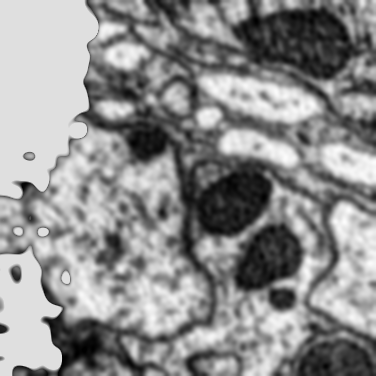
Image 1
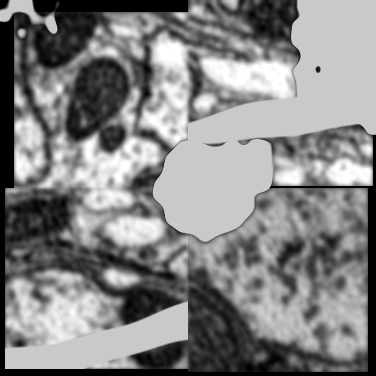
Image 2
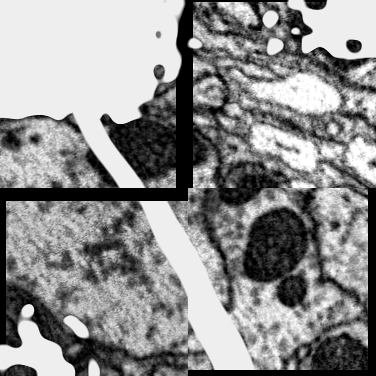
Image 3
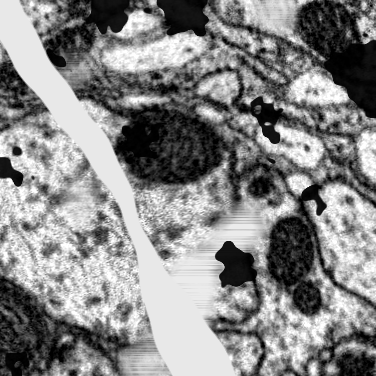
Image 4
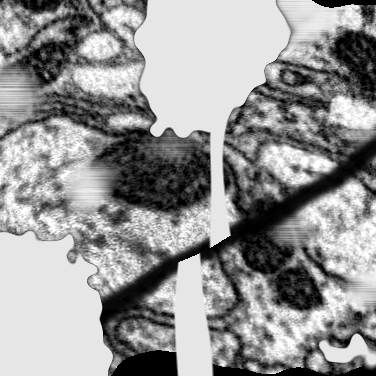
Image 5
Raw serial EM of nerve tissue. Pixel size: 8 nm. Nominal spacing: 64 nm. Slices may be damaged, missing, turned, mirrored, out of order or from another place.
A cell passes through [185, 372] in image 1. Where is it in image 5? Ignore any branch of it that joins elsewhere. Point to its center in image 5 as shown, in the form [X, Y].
[291, 300]

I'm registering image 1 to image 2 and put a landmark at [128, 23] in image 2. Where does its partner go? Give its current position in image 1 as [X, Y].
[301, 189]

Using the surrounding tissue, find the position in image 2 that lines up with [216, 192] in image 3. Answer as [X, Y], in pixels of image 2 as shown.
[39, 42]

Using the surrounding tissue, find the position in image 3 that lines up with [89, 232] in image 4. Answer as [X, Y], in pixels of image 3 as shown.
[93, 246]

